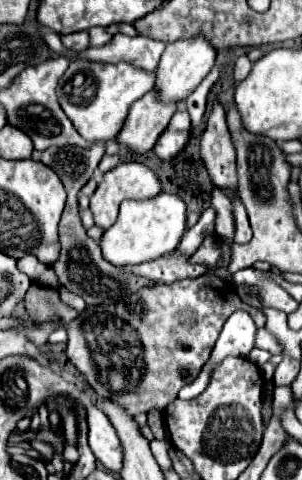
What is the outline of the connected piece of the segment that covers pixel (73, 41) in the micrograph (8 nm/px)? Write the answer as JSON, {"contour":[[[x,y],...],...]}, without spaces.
{"contour":[[[73,32],[73,34],[61,34],[61,42],[67,46],[67,48],[73,48],[73,50],[85,50],[89,48],[89,34],[87,32]]]}

